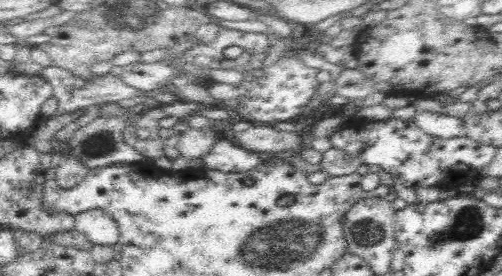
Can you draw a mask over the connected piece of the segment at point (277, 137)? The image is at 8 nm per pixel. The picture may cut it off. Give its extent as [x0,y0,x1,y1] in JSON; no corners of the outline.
[234,124,303,152]

